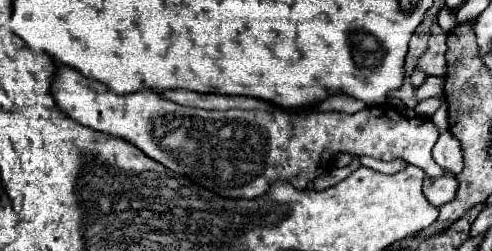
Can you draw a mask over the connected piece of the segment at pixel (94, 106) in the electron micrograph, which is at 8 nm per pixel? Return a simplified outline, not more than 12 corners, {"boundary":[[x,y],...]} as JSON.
{"boundary":[[67,66],[53,98],[223,196],[305,190],[337,154],[430,178],[429,118],[199,110]]}

